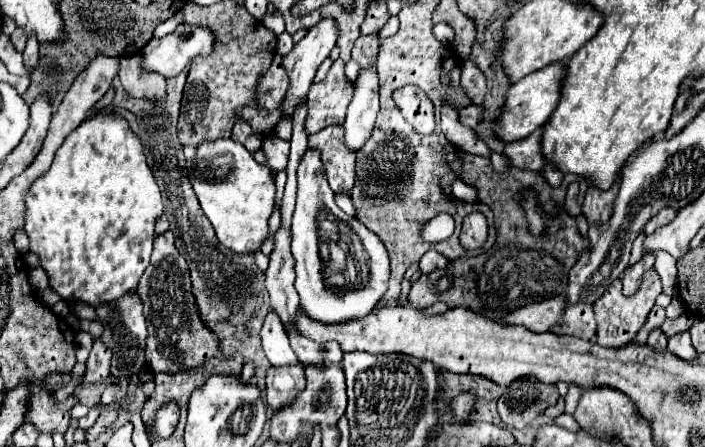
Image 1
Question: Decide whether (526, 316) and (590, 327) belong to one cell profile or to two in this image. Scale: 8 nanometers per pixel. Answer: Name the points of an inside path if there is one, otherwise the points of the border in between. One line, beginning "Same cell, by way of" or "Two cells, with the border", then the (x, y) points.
Two cells, with the border (549, 332), (551, 328), (555, 328), (555, 326), (557, 326), (559, 320), (563, 320), (564, 311), (567, 309), (567, 306), (569, 305)

